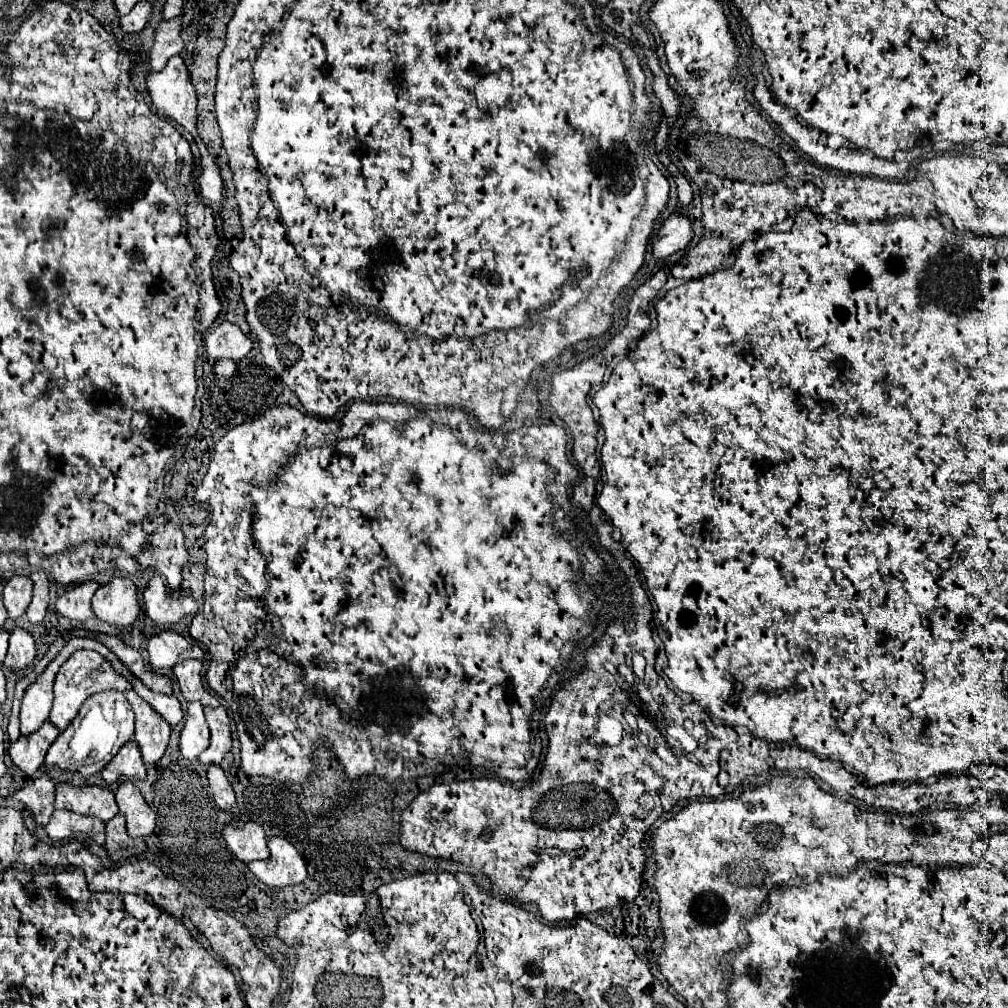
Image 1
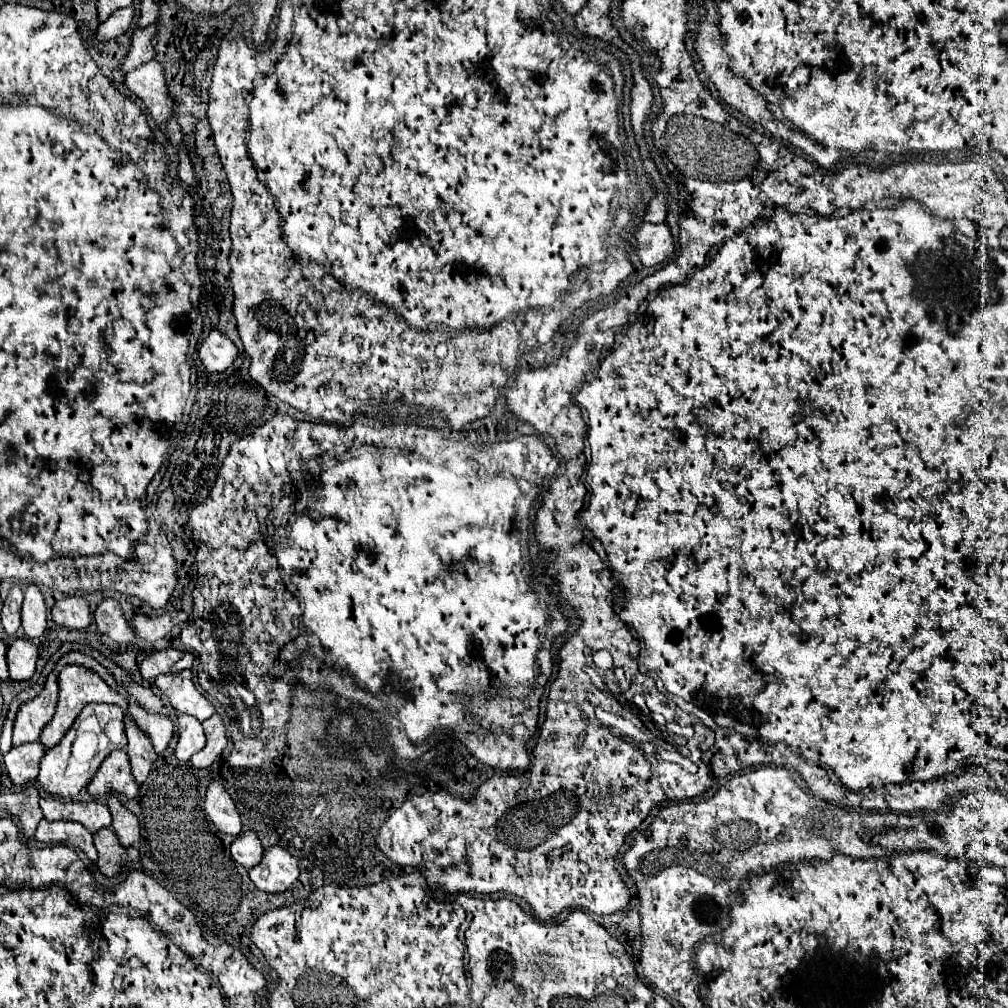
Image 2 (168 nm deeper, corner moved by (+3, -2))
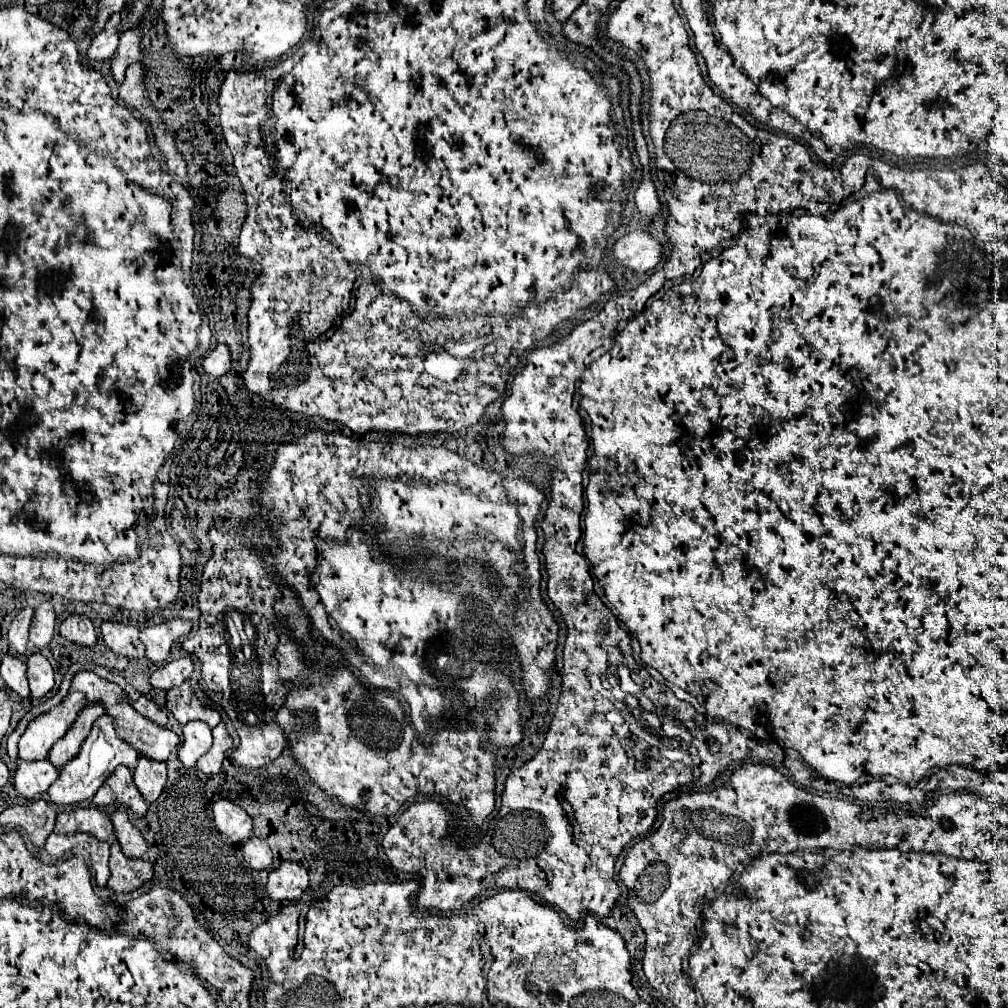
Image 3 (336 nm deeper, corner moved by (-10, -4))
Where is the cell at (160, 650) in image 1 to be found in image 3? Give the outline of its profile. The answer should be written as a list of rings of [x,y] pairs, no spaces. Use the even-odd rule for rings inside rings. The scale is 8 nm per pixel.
[[[189,657],[175,659],[175,661],[163,665],[161,669],[157,669],[151,675],[151,687],[153,689],[165,689],[165,691],[169,691],[171,687],[177,687],[185,679],[189,679],[191,673],[193,673],[193,661]]]

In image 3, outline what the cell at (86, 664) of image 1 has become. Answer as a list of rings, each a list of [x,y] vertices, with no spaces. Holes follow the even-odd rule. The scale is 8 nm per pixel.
[[[89,705],[87,709],[83,709],[83,713],[77,717],[75,725],[67,731],[67,735],[63,739],[59,739],[51,753],[49,753],[49,761],[61,769],[63,765],[67,765],[81,749],[83,739],[89,735],[93,723],[103,715],[103,707],[101,705]]]

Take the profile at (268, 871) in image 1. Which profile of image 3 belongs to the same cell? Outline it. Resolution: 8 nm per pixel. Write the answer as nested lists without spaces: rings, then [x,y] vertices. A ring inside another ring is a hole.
[[[283,861],[277,869],[269,873],[265,889],[273,901],[295,901],[301,897],[307,885],[307,869],[295,861]]]

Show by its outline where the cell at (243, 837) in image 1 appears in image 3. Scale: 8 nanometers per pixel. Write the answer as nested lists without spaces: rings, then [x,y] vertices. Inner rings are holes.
[[[251,837],[245,845],[243,845],[243,859],[251,869],[269,869],[271,865],[271,849],[269,845],[259,839],[259,837]]]

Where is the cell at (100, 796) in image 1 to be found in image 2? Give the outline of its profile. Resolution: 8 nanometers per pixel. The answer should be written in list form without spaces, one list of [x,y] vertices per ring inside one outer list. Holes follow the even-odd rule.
[[[40,799],[40,807],[44,811],[44,817],[50,821],[76,821],[82,823],[90,833],[96,833],[102,827],[108,827],[112,823],[112,815],[108,805],[100,801],[60,801],[60,799]]]

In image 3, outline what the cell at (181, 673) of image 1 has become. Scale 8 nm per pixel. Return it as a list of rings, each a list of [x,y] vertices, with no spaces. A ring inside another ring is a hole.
[[[185,681],[181,687],[169,689],[165,699],[167,699],[167,701],[165,701],[167,711],[171,711],[173,717],[177,719],[177,723],[181,723],[181,725],[197,719],[197,721],[207,723],[207,725],[213,729],[213,727],[217,727],[217,723],[221,721],[217,709],[207,707],[205,703],[201,703],[201,701],[195,697],[189,681]]]

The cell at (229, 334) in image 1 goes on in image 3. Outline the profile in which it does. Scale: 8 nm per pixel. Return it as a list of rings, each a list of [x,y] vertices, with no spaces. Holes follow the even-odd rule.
[[[217,343],[203,359],[203,371],[211,377],[221,377],[231,369],[231,355],[229,347],[223,343]]]

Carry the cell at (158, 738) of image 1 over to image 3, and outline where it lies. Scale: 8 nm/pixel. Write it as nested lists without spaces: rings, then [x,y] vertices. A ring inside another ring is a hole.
[[[139,761],[139,765],[133,771],[133,781],[139,793],[147,803],[153,803],[167,781],[167,767],[159,761]]]

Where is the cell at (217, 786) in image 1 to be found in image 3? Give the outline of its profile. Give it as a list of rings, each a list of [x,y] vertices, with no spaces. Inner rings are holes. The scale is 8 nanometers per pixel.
[[[221,799],[213,805],[213,815],[215,815],[215,825],[217,829],[227,835],[233,843],[241,843],[249,839],[253,821],[251,817],[233,801]]]

